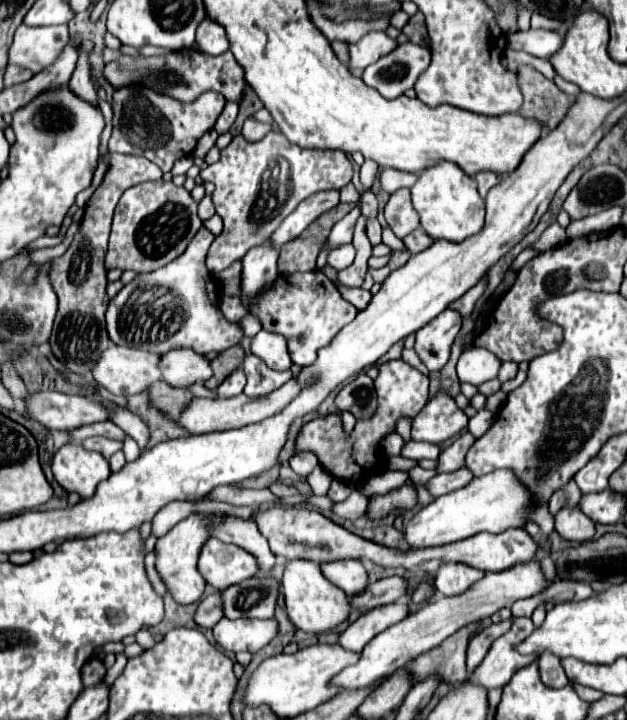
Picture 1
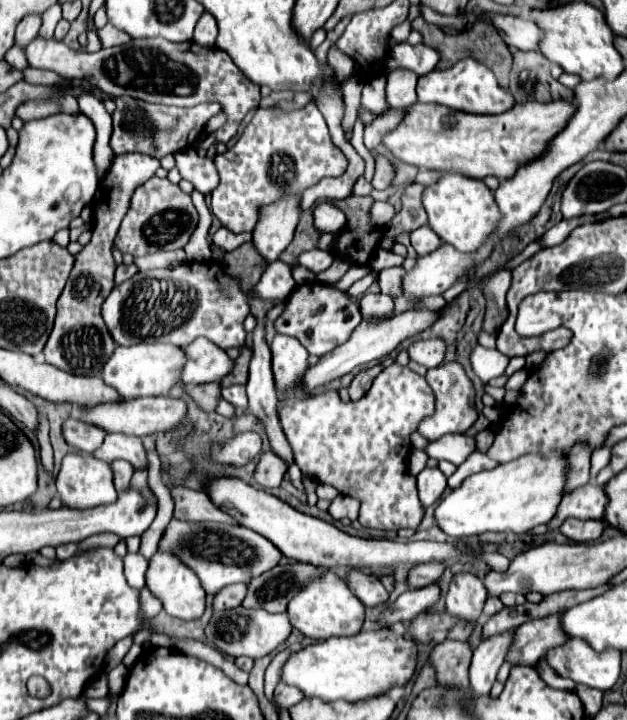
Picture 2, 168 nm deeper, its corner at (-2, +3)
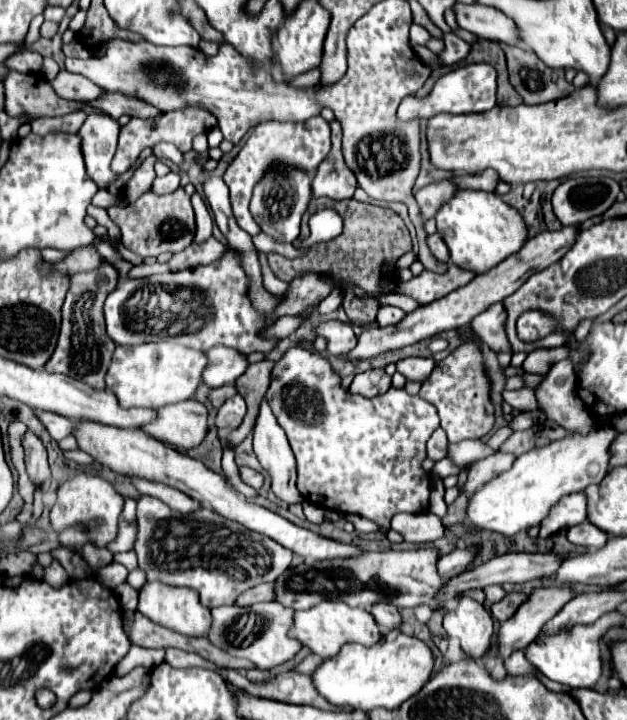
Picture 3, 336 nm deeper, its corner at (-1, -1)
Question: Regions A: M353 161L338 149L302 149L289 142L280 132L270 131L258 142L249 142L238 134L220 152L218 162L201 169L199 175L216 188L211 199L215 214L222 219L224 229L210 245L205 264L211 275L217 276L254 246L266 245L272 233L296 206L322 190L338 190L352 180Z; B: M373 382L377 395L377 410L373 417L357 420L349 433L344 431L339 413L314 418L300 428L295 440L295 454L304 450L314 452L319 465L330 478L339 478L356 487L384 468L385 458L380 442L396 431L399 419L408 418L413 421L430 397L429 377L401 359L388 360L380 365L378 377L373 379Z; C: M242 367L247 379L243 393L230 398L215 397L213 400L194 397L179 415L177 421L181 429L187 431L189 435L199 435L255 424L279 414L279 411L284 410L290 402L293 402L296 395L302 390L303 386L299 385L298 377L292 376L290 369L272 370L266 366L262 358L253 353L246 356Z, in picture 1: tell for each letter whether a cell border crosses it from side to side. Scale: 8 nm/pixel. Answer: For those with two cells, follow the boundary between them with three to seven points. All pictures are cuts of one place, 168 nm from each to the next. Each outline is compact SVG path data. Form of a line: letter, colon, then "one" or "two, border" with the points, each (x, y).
A: one
B: one
C: two, border (293, 377), (266, 394), (250, 396), (243, 393)

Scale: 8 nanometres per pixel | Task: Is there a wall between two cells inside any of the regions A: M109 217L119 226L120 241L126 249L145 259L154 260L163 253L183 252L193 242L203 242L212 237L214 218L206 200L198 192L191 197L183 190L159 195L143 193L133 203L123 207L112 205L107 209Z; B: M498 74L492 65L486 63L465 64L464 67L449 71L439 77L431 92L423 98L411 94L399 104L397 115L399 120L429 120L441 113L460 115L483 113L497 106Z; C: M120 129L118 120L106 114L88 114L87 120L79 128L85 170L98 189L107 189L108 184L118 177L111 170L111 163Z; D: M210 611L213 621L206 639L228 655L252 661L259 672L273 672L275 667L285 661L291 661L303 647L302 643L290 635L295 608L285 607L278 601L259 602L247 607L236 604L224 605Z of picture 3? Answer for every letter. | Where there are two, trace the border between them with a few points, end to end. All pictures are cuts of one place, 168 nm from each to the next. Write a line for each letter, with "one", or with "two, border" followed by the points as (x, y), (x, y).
A: two, border (190, 197), (195, 217), (194, 241)
B: one
C: one
D: one

